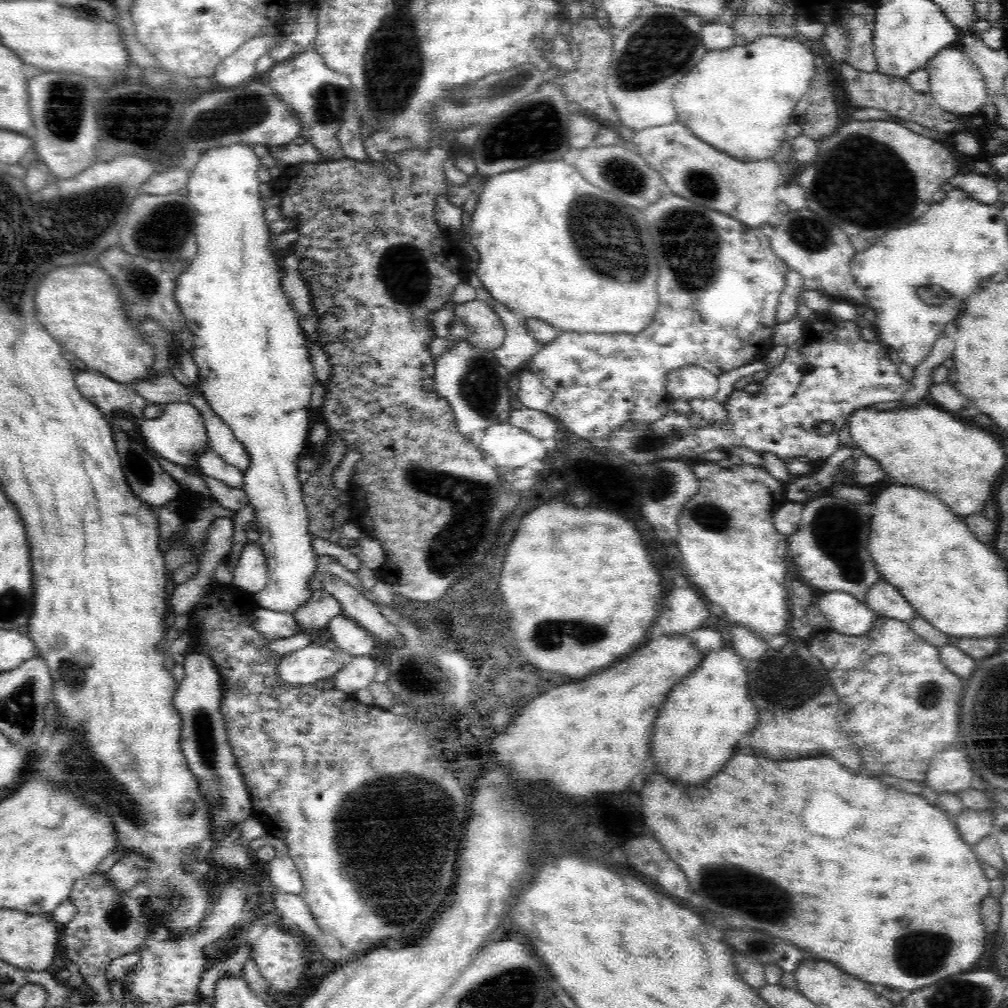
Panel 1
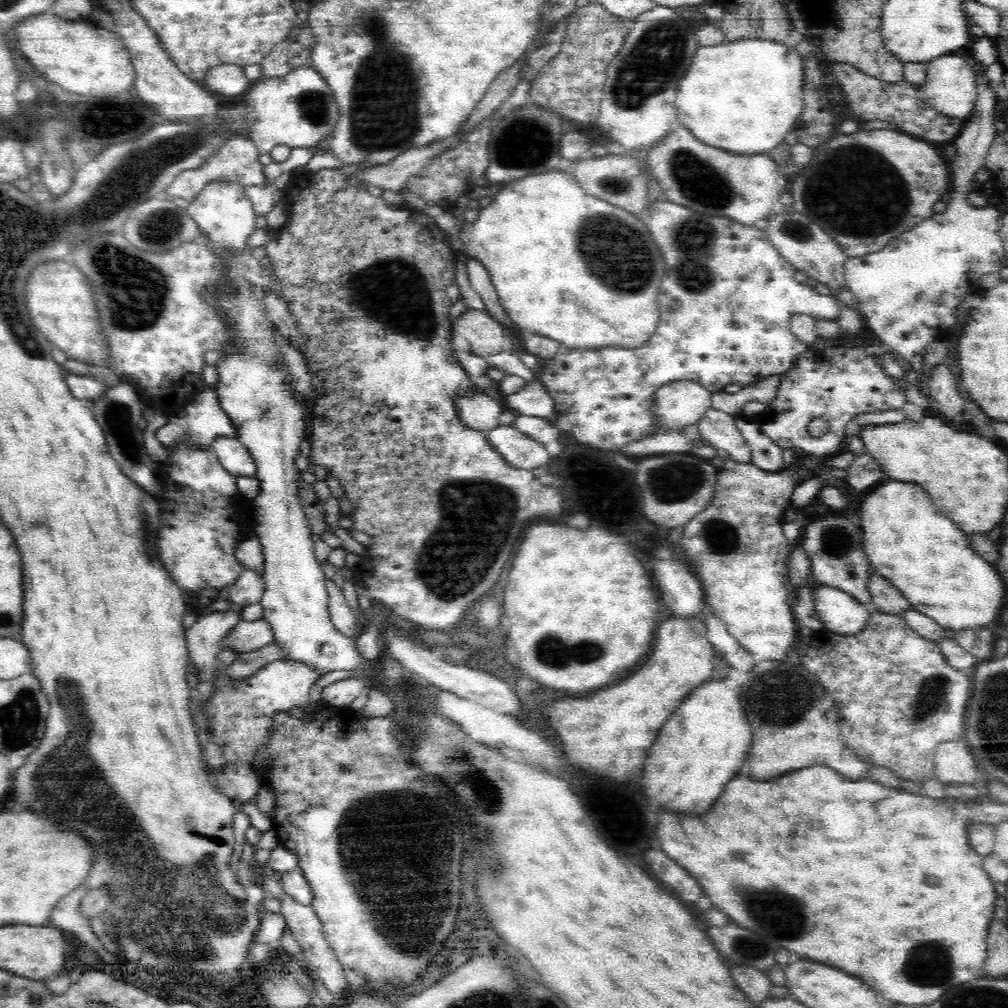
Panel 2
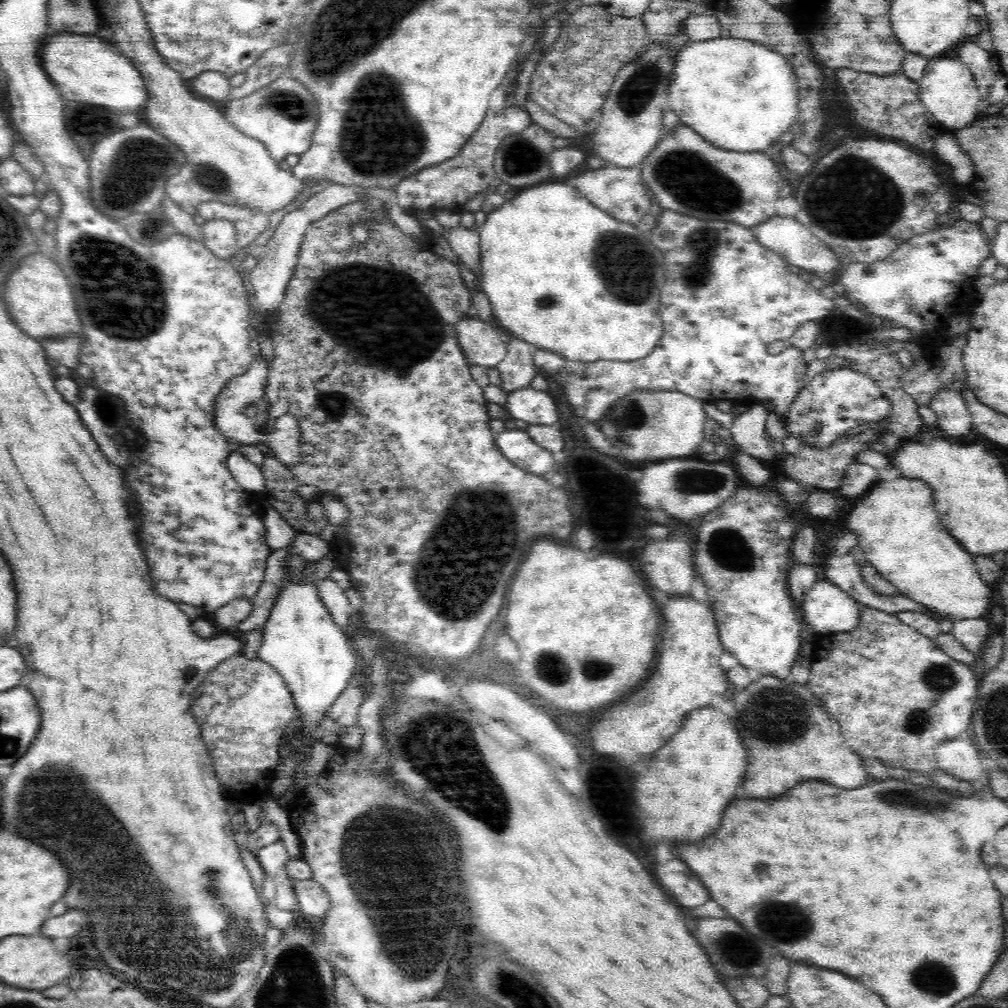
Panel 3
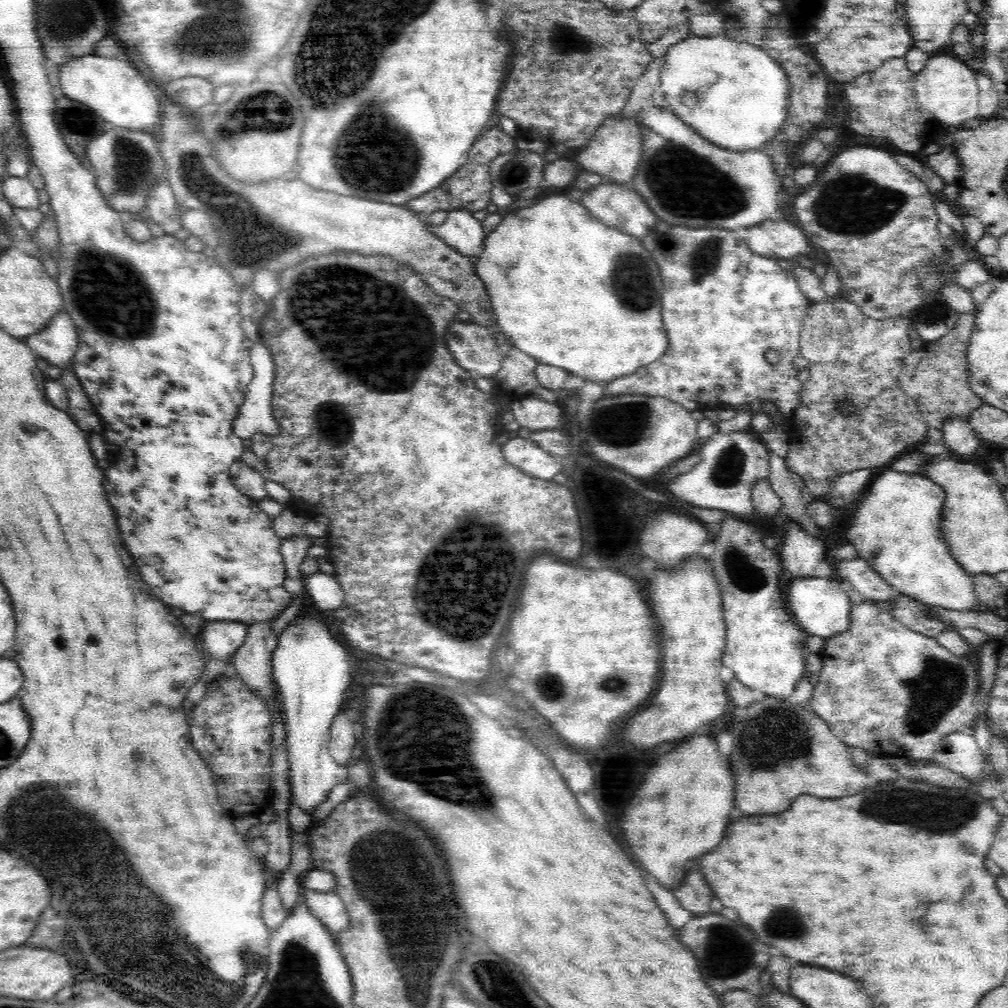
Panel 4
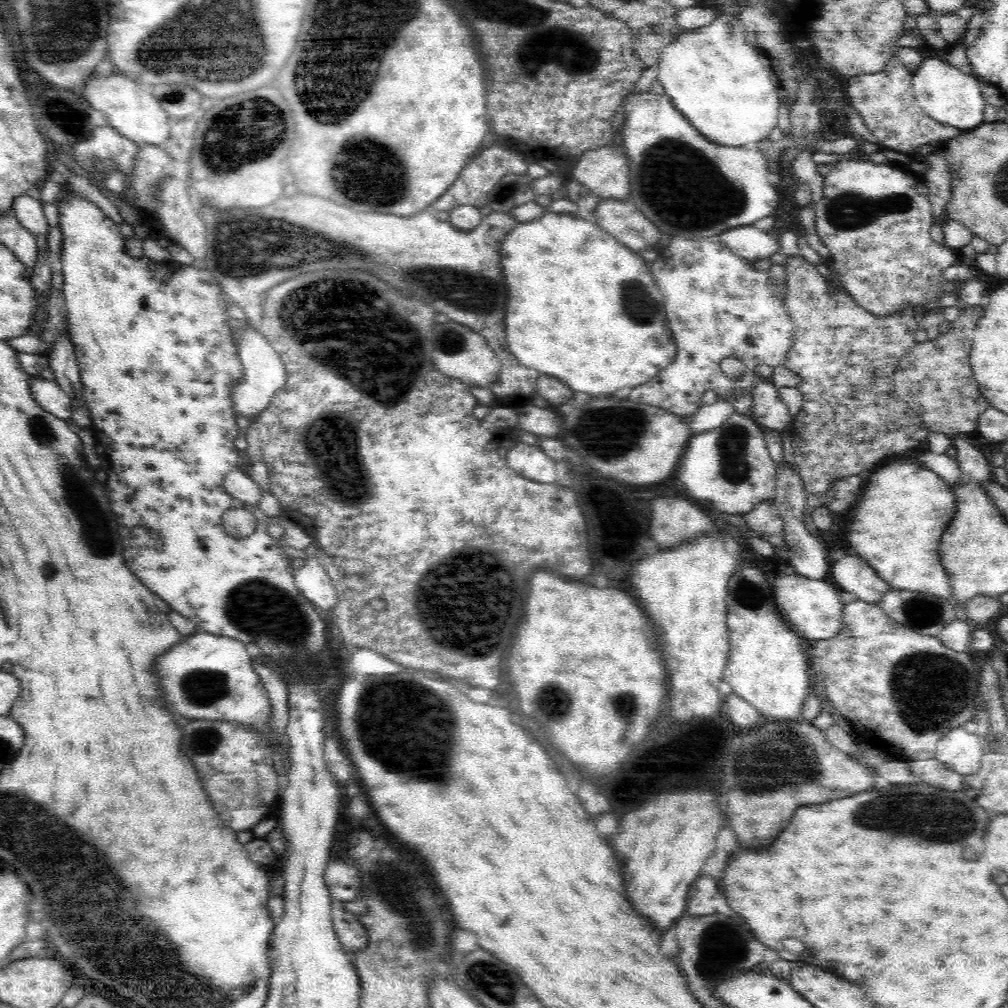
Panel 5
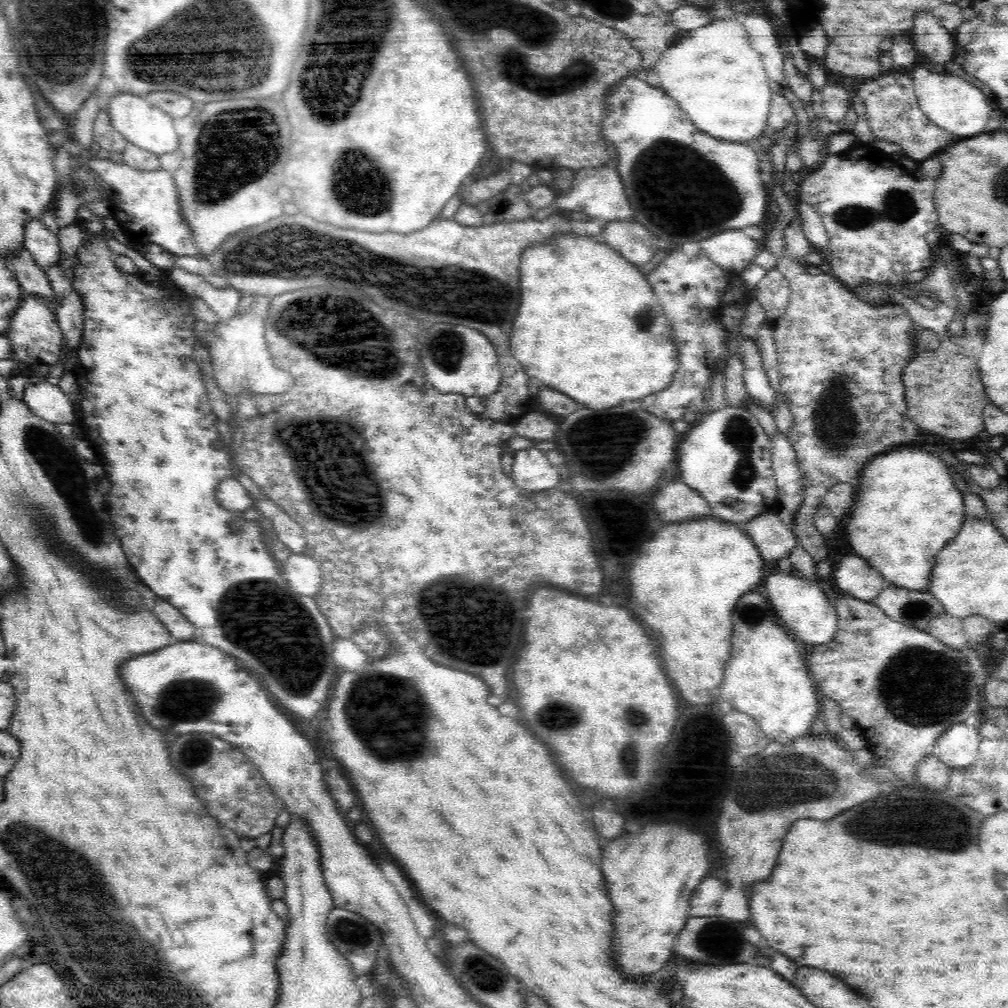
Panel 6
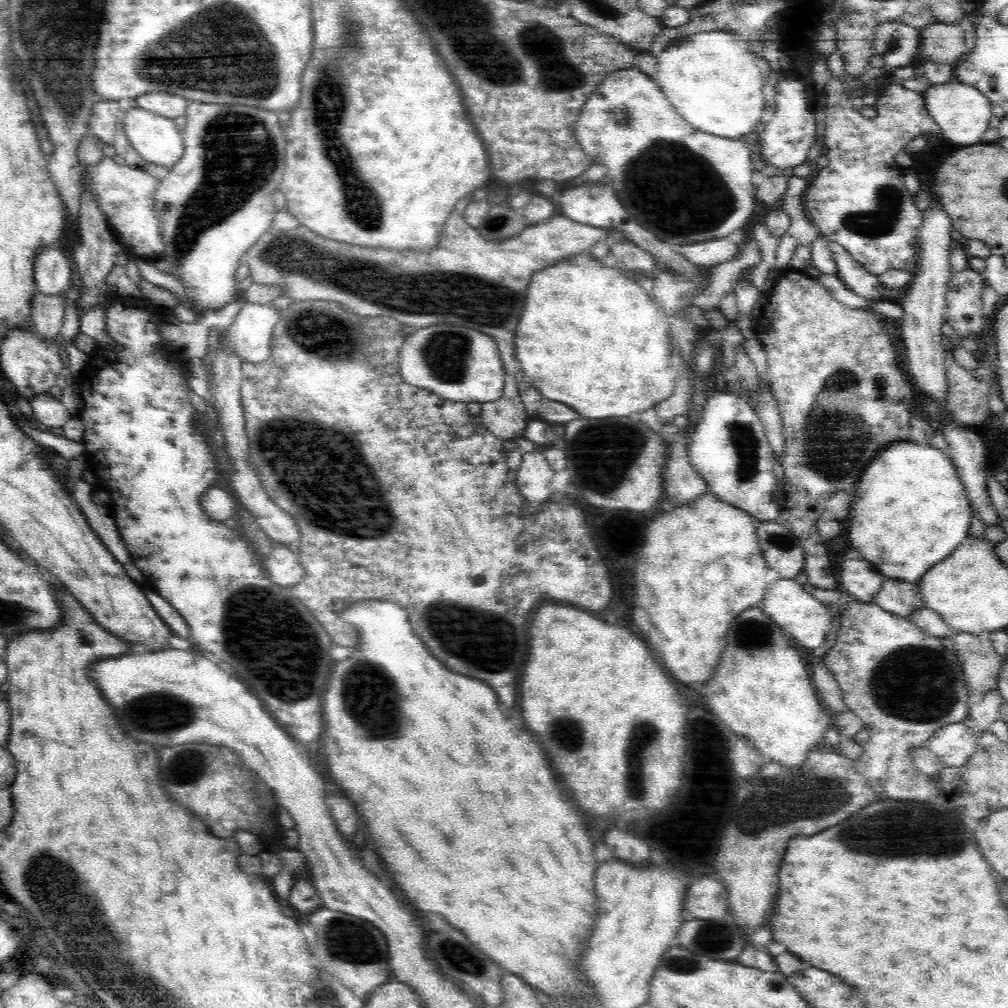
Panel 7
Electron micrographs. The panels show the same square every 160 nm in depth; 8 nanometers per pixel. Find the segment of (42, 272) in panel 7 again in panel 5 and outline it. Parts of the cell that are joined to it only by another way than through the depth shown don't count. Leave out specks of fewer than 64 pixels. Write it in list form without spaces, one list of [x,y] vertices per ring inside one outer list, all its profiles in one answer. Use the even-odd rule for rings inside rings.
[[[22,194],[14,200],[12,208],[20,224],[36,238],[48,234],[49,224],[42,211],[42,202],[36,201],[32,196]]]

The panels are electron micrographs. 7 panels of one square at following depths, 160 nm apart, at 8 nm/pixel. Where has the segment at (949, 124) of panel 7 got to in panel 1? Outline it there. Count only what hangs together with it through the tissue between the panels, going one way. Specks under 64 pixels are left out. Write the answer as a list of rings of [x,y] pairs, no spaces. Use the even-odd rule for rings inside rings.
[[[959,45],[943,49],[926,64],[929,74],[930,96],[944,110],[960,115],[979,111],[991,100],[984,75],[972,63]]]

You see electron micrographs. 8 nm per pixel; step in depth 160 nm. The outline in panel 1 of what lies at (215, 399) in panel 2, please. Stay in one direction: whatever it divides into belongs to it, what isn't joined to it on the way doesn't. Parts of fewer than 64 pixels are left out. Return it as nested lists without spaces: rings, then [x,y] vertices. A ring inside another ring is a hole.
[[[175,402],[163,406],[162,414],[155,419],[140,420],[140,436],[142,442],[161,457],[185,468],[193,468],[198,461],[198,456],[206,452],[209,446],[206,425],[200,412],[190,403]]]

